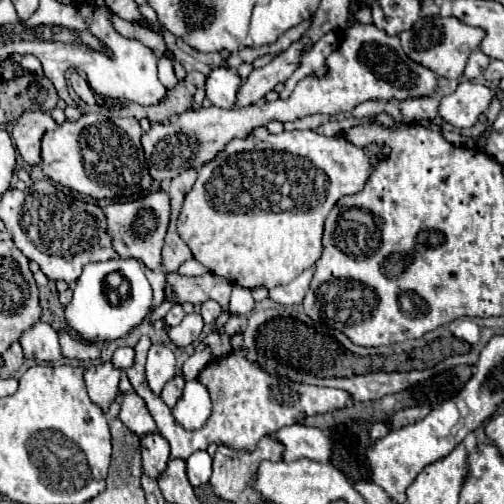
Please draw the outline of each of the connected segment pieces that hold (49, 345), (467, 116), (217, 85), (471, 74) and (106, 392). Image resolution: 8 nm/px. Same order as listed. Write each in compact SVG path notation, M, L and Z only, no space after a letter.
M34 323L26 333L20 337L20 345L26 359L36 361L58 361L62 359L60 345L58 345L58 333L48 323Z
M462 79L458 89L440 101L440 117L454 127L472 127L490 107L494 93L482 83Z
M214 69L206 77L206 99L220 109L232 109L240 83L242 79L232 69Z
M480 49L474 51L474 53L470 55L470 59L468 59L468 63L466 63L464 77L466 77L466 79L476 79L476 77L480 77L480 75L484 73L484 69L488 67L488 63L490 63L490 57L486 57Z
M104 361L100 365L90 365L84 373L84 381L90 393L90 399L100 405L104 411L108 405L118 397L118 381L120 381L122 369L114 367L112 361Z

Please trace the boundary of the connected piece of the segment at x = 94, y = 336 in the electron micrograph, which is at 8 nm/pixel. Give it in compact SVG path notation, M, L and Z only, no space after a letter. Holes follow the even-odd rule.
M132 257L110 259L104 263L90 263L84 267L80 279L76 281L72 303L66 307L66 321L86 341L112 341L128 335L130 329L146 317L150 307L152 307L152 287L144 275L144 265L140 261L134 261ZM112 271L118 271L128 281L130 291L126 299L122 299L118 291L114 291L108 285L106 275Z

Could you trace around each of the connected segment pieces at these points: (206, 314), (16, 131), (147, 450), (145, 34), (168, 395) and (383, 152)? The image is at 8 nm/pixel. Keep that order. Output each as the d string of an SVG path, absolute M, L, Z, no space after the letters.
M204 301L202 303L202 319L204 319L204 323L212 325L218 319L220 313L222 313L222 307L216 301Z
M26 111L12 125L12 141L26 163L30 165L40 163L40 139L44 131L54 127L56 127L56 121L52 119L52 115L42 111Z
M154 431L140 437L140 453L142 453L144 473L156 479L166 469L170 447L168 447L168 441L158 431Z
M112 15L112 23L114 23L114 29L116 29L120 35L142 41L142 43L144 43L146 47L150 47L154 53L164 53L164 51L166 51L164 41L162 41L162 35L156 33L156 31L152 31L148 25L130 23L130 21L120 19L118 15Z
M182 375L172 377L172 379L164 385L160 397L164 399L164 403L166 403L168 407L174 407L174 403L178 401L178 397L180 397L180 393L182 393L182 387L184 387L184 377L182 377Z
M370 143L370 145L362 147L362 149L364 149L366 157L370 159L370 167L372 167L372 169L376 169L376 167L380 165L380 157L388 157L388 155L390 155L390 147L388 147L386 143L382 143L382 145Z

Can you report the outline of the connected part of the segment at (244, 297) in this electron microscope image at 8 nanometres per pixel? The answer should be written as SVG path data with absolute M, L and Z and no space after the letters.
M234 287L232 297L230 297L230 313L234 315L248 315L254 309L254 299L252 293L246 287Z

